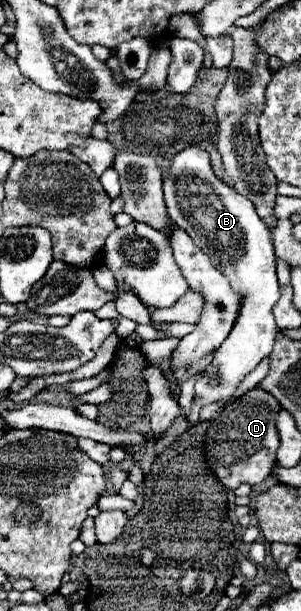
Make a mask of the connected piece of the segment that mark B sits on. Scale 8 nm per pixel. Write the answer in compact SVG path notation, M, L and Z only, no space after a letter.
M191 145L177 153L171 163L169 175L163 181L163 193L171 221L185 229L197 243L197 247L201 247L201 251L207 251L213 265L229 277L233 291L241 295L241 307L235 325L225 343L217 351L213 351L211 367L215 367L217 377L205 371L195 383L193 407L185 417L185 423L191 427L199 421L199 413L205 405L229 401L241 381L257 367L263 357L271 353L275 337L279 333L271 309L279 301L281 293L275 275L275 249L267 225L257 215L249 199L237 195L237 191L215 177L209 165L207 151Z

